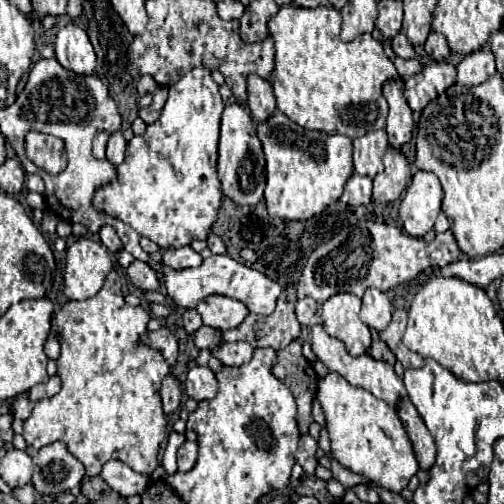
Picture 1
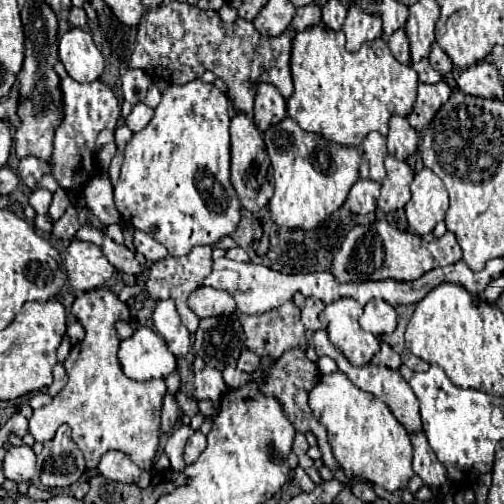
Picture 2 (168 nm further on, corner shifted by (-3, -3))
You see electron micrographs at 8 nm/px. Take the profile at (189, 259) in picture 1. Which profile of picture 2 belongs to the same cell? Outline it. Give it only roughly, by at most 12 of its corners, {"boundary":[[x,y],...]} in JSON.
{"boundary":[[211,245],[149,267],[145,289],[161,301],[169,293],[189,333],[199,317],[187,297],[211,273]]}

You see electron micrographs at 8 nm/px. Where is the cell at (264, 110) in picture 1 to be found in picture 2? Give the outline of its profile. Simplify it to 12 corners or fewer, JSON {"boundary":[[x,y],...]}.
{"boundary":[[275,85],[257,87],[255,125],[267,131],[287,117],[287,101]]}

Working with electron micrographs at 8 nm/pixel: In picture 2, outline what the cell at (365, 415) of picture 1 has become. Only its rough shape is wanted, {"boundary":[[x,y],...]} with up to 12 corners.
{"boundary":[[341,371],[309,407],[349,479],[407,487],[411,439]]}

